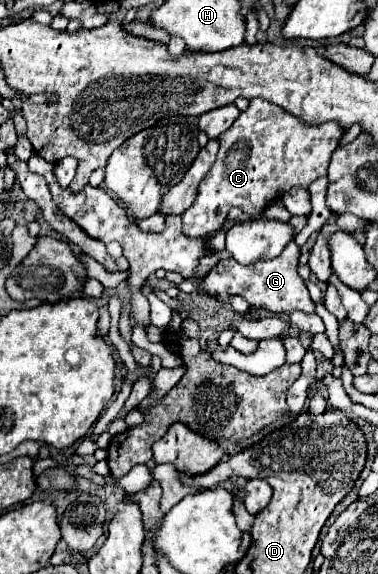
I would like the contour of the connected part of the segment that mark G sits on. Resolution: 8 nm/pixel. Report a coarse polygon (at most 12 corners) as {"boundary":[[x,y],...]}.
{"boundary":[[298,245],[276,259],[220,261],[200,291],[266,309],[314,313]]}

